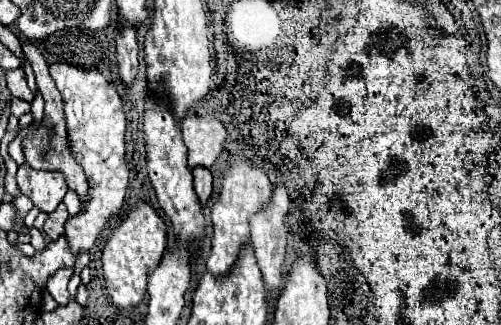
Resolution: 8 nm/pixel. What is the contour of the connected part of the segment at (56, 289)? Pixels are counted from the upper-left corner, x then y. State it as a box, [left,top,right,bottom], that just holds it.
[45,269,73,305]

